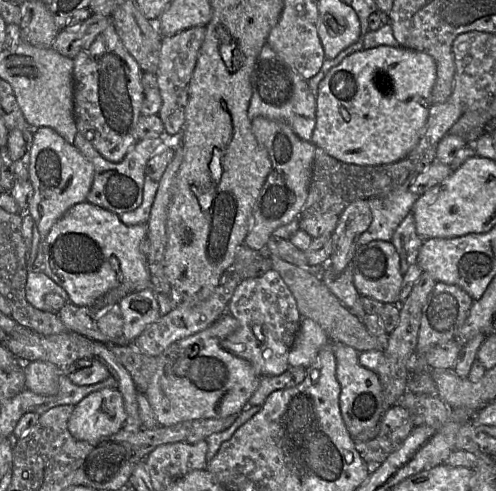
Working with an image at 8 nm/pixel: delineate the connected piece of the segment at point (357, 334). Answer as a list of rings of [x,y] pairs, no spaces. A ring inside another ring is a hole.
[[[267,255],[269,255],[271,260],[272,270],[278,272],[294,296],[302,318],[306,317],[318,323],[332,342],[343,343],[358,352],[369,350],[381,350],[383,352],[384,339],[386,338],[377,338],[371,335],[361,320],[351,313],[350,310],[333,295],[321,277],[317,277],[311,270],[307,270],[307,268],[300,268],[278,256]]]

